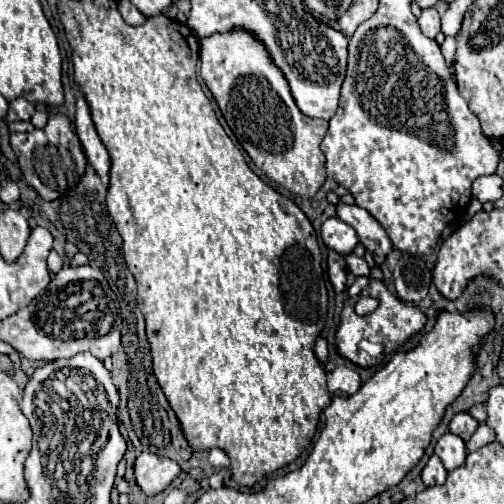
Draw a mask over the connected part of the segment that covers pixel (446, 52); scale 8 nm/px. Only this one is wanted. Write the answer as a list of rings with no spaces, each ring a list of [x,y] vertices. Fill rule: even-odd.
[[[445,36],[443,44],[441,44],[441,52],[443,52],[443,56],[445,56],[447,64],[449,64],[449,66],[453,66],[453,56],[455,56],[455,40],[453,40],[451,36]]]

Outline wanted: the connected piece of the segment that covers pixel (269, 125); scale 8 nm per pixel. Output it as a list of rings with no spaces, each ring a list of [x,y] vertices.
[[[247,30],[221,32],[199,40],[199,58],[201,78],[253,164],[295,196],[313,198],[327,178],[321,152],[327,122],[309,118],[297,108],[287,78],[271,60],[265,44]]]

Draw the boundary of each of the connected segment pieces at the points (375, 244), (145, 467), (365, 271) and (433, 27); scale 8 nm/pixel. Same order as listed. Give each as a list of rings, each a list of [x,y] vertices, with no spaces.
[[[339,202],[337,204],[337,218],[355,228],[355,232],[357,232],[361,244],[367,248],[367,252],[377,254],[377,256],[387,256],[391,252],[393,244],[391,244],[387,232],[367,210]]]
[[[143,452],[135,460],[135,478],[147,496],[157,496],[163,492],[179,476],[179,472],[181,468],[175,460],[151,452]]]
[[[347,254],[345,260],[347,260],[347,268],[351,270],[351,274],[355,274],[355,276],[369,276],[369,266],[367,266],[367,262],[363,258],[359,258],[355,254]]]
[[[425,8],[419,16],[419,26],[421,32],[429,38],[435,38],[441,32],[441,24],[439,24],[439,12],[435,8]]]

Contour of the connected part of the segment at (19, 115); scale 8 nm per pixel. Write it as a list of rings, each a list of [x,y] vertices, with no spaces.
[[[15,98],[9,102],[9,114],[7,120],[29,120],[35,112],[35,104],[25,98]]]

